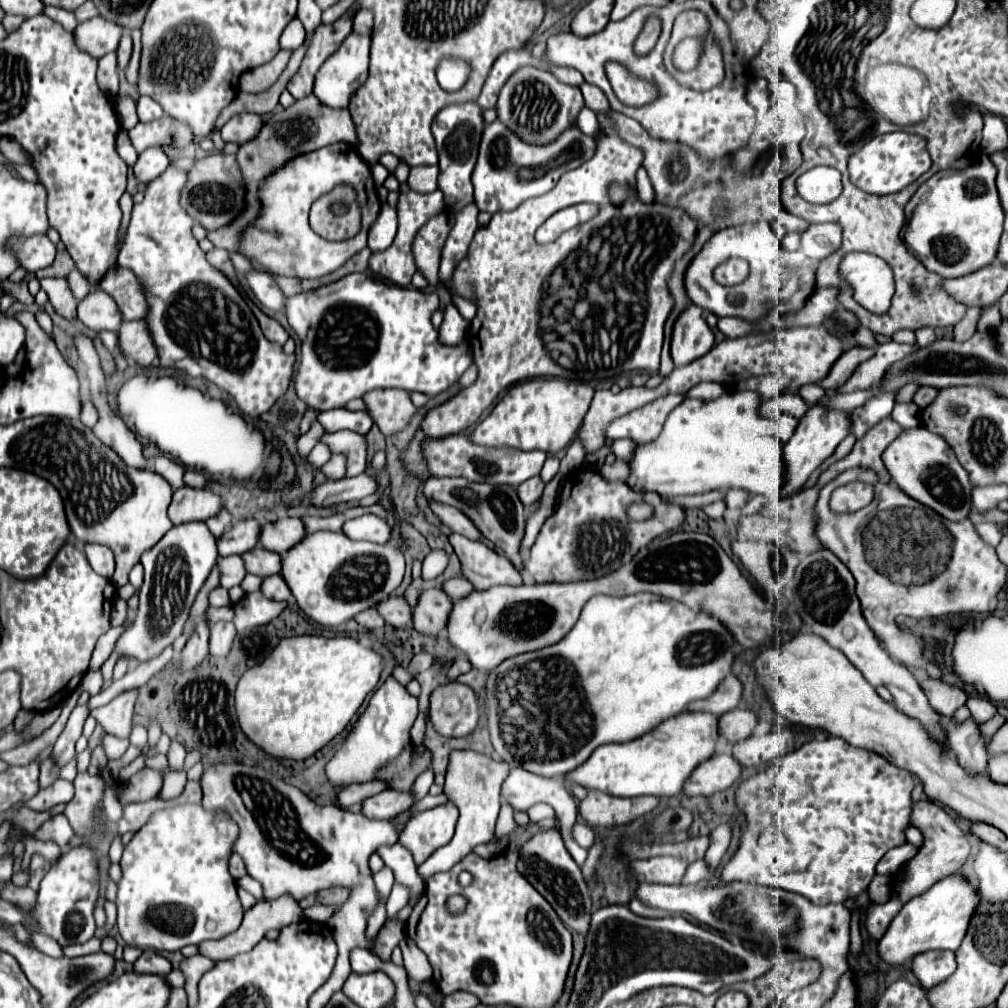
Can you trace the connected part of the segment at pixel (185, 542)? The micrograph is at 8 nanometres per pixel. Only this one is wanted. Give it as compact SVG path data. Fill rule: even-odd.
M206 523L174 525L166 533L166 539L160 539L158 545L142 555L140 563L144 565L144 583L140 587L138 615L132 627L128 627L128 631L124 631L118 639L116 651L138 661L150 661L170 647L182 635L192 603L216 565L216 559L216 539L208 531Z

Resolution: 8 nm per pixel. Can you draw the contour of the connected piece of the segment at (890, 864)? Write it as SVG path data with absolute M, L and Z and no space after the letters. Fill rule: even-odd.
M904 843L902 847L894 847L890 853L886 853L882 859L880 859L880 863L878 863L878 875L888 875L888 877L892 877L892 875L896 875L902 867L904 867L904 863L906 861L910 861L914 855L916 855L916 847L914 845L910 845L910 843Z

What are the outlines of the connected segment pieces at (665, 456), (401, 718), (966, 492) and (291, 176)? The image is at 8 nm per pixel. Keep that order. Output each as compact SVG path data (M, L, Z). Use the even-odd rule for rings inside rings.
M738 391L732 395L722 395L714 401L686 399L676 409L670 411L664 429L658 439L638 445L630 459L630 475L626 483L638 491L656 491L662 497L682 497L694 493L706 493L712 489L748 489L750 493L774 495L784 483L784 463L782 463L782 447L780 441L768 431L774 427L770 419L758 415L760 395L752 391Z
M388 677L384 685L376 689L370 697L366 711L354 723L344 745L334 753L326 765L326 779L330 785L340 791L344 785L368 783L378 779L378 771L402 755L406 745L410 745L410 729L418 715L418 699L408 693L394 677Z
M924 427L906 429L894 443L888 445L882 459L894 483L908 497L930 507L944 519L968 519L972 509L972 485L964 467L960 467L954 451L950 451L950 445L942 441L942 437L926 431Z
M332 143L310 155L300 155L290 161L282 171L276 171L266 179L262 191L262 213L242 235L240 253L258 259L272 273L288 277L322 277L344 265L354 253L366 247L366 235L380 211L380 201L374 189L372 173L366 161L348 143ZM336 185L350 185L356 189L356 201L362 211L362 229L358 235L346 241L328 241L316 235L308 225L310 205L320 199L320 195L332 191Z

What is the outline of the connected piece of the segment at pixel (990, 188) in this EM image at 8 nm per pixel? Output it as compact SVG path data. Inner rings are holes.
M984 155L966 169L946 171L946 175L936 173L918 187L914 197L924 199L914 207L908 227L902 231L902 239L928 271L944 279L954 279L974 273L996 259L1004 211L998 203L994 179L996 167Z

